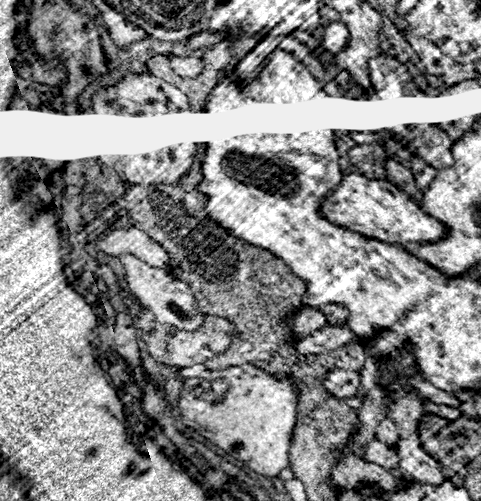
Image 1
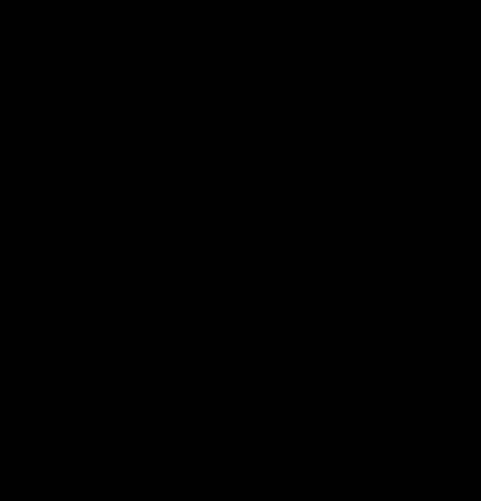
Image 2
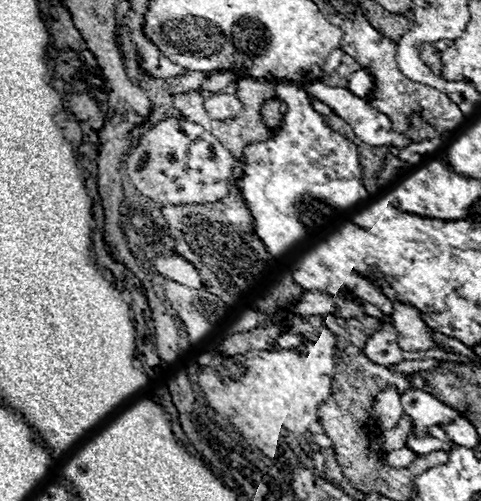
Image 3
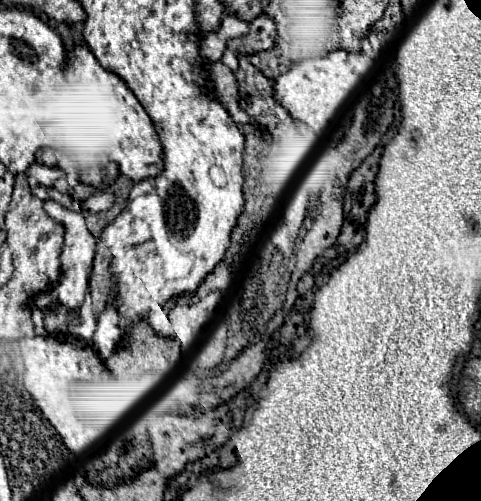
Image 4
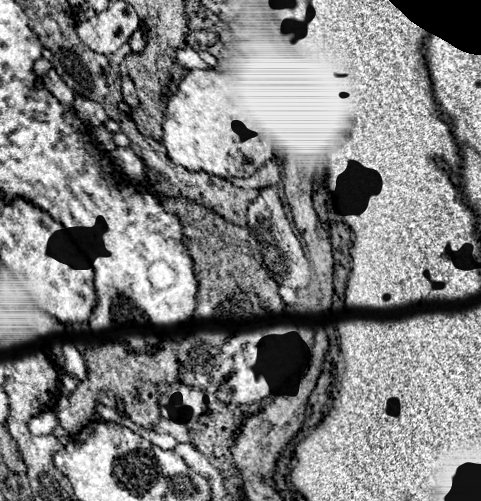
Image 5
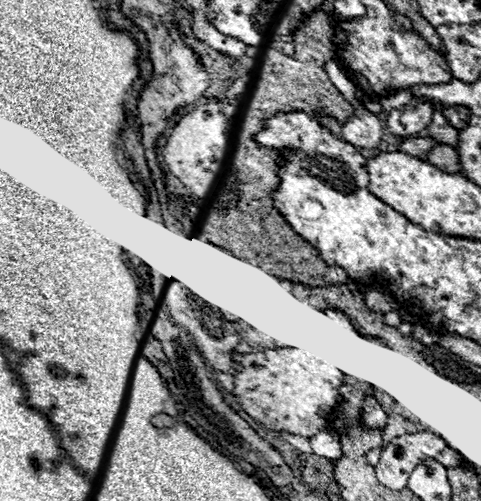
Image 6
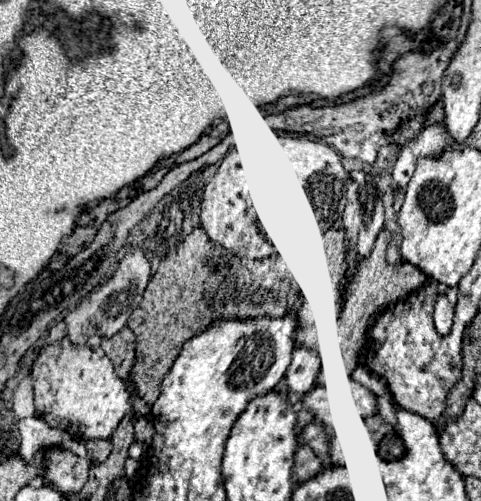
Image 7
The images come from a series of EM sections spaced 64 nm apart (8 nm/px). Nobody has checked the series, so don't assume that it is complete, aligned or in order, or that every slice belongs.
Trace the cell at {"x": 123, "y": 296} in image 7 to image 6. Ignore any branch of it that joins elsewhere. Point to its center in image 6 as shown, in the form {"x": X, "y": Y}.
{"x": 215, "y": 336}

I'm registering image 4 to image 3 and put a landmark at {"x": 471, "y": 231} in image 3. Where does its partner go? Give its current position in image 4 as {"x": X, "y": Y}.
{"x": 106, "y": 60}

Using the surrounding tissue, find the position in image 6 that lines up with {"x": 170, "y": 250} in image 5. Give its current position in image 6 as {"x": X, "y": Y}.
{"x": 316, "y": 230}

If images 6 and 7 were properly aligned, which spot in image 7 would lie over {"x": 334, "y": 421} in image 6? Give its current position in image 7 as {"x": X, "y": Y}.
{"x": 56, "y": 435}

